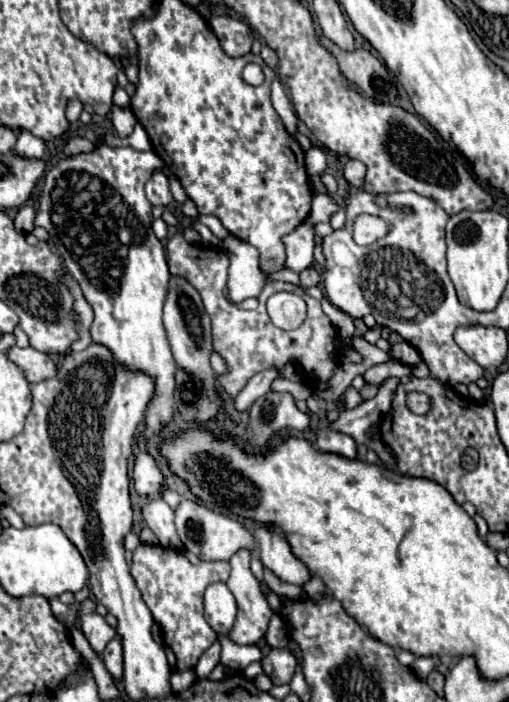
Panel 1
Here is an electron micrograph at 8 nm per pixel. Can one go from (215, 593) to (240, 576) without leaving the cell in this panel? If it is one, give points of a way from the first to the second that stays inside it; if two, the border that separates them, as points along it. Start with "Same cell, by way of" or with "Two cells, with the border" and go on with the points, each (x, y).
Two cells, with the border (226, 584), (228, 585), (230, 592), (232, 592), (232, 594), (234, 595), (237, 604), (237, 616), (234, 625), (230, 630), (229, 635)

